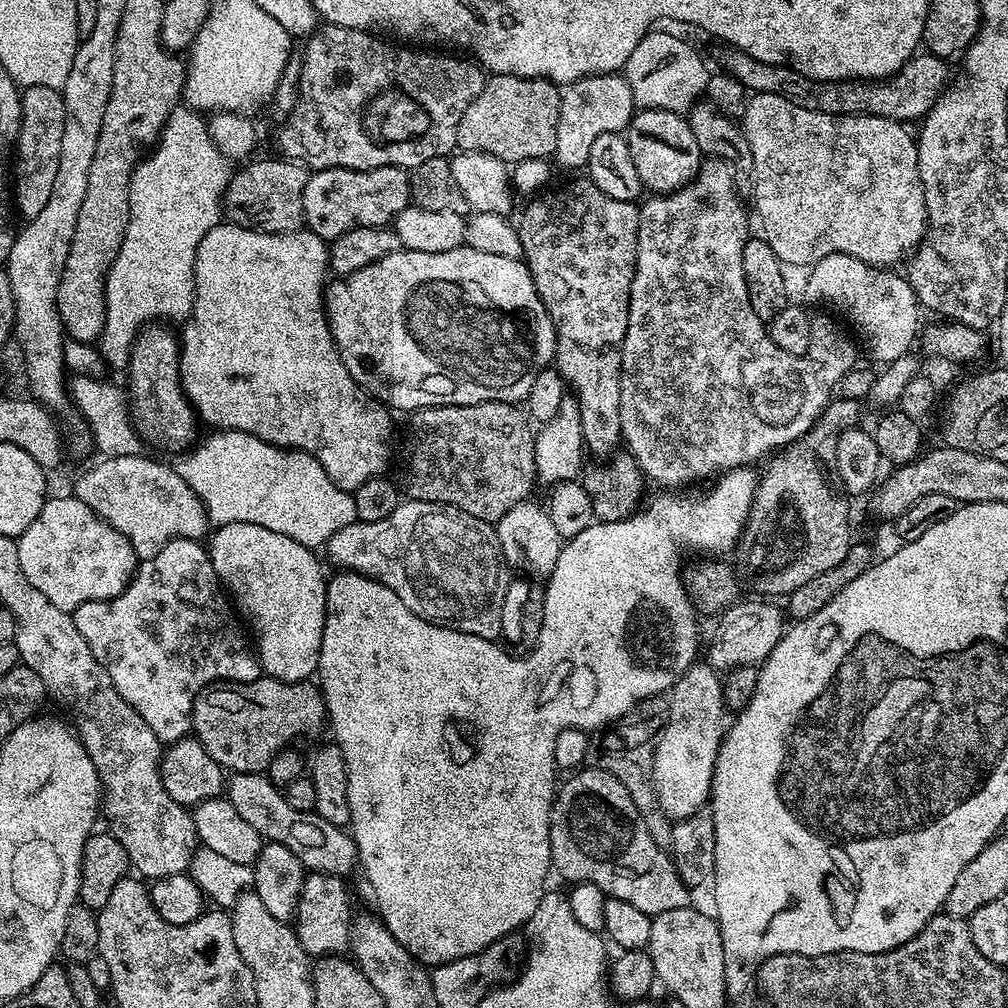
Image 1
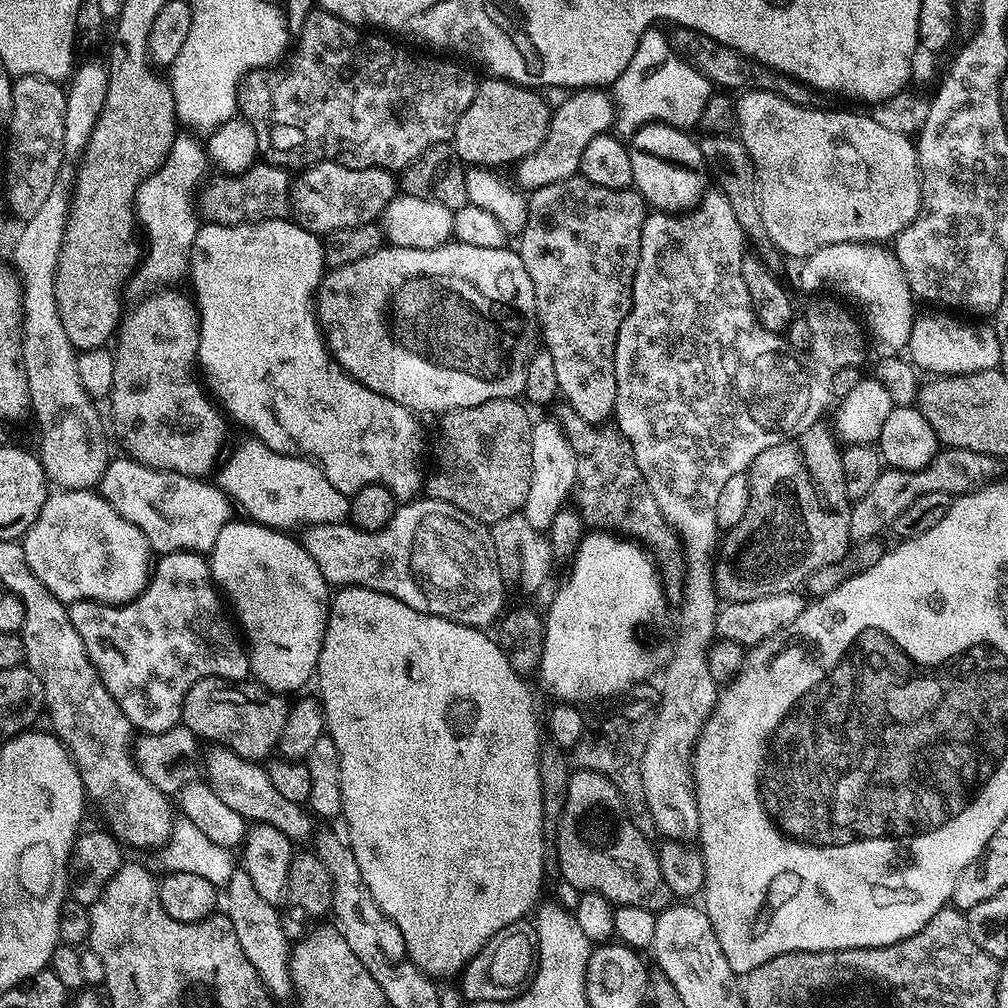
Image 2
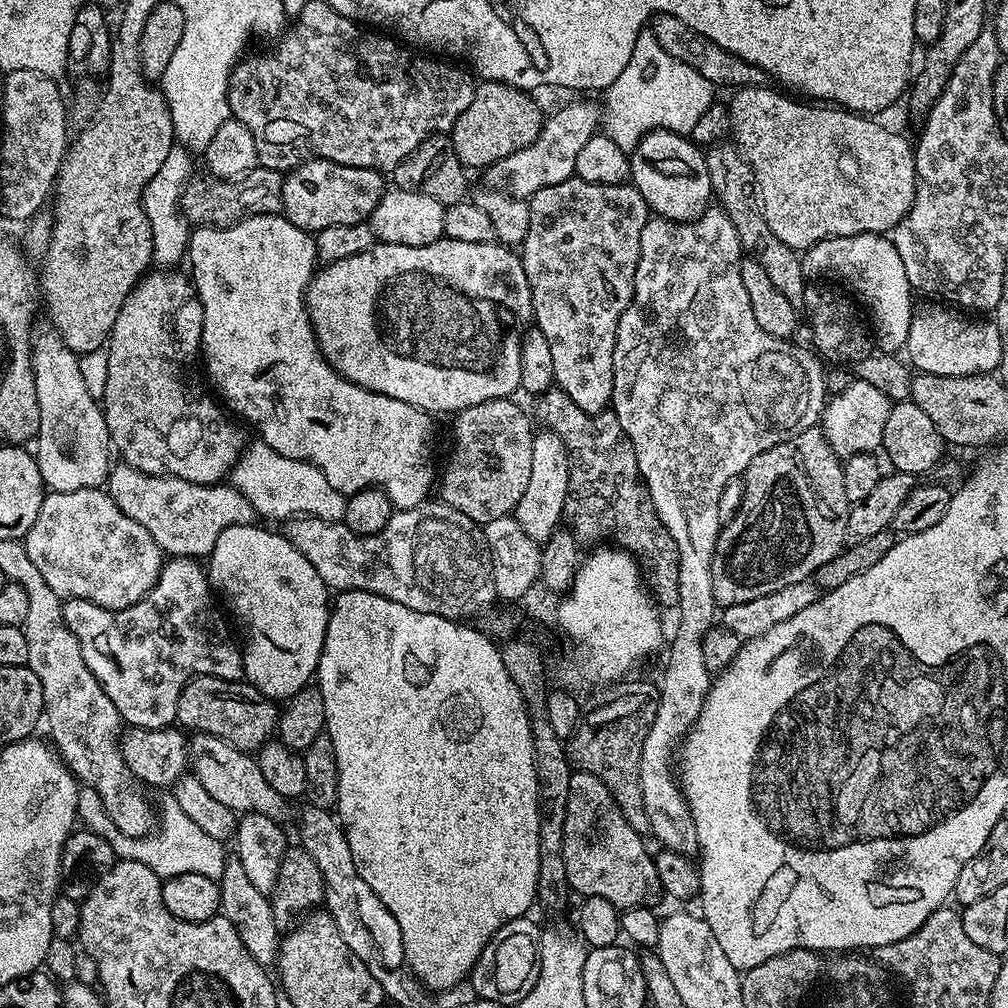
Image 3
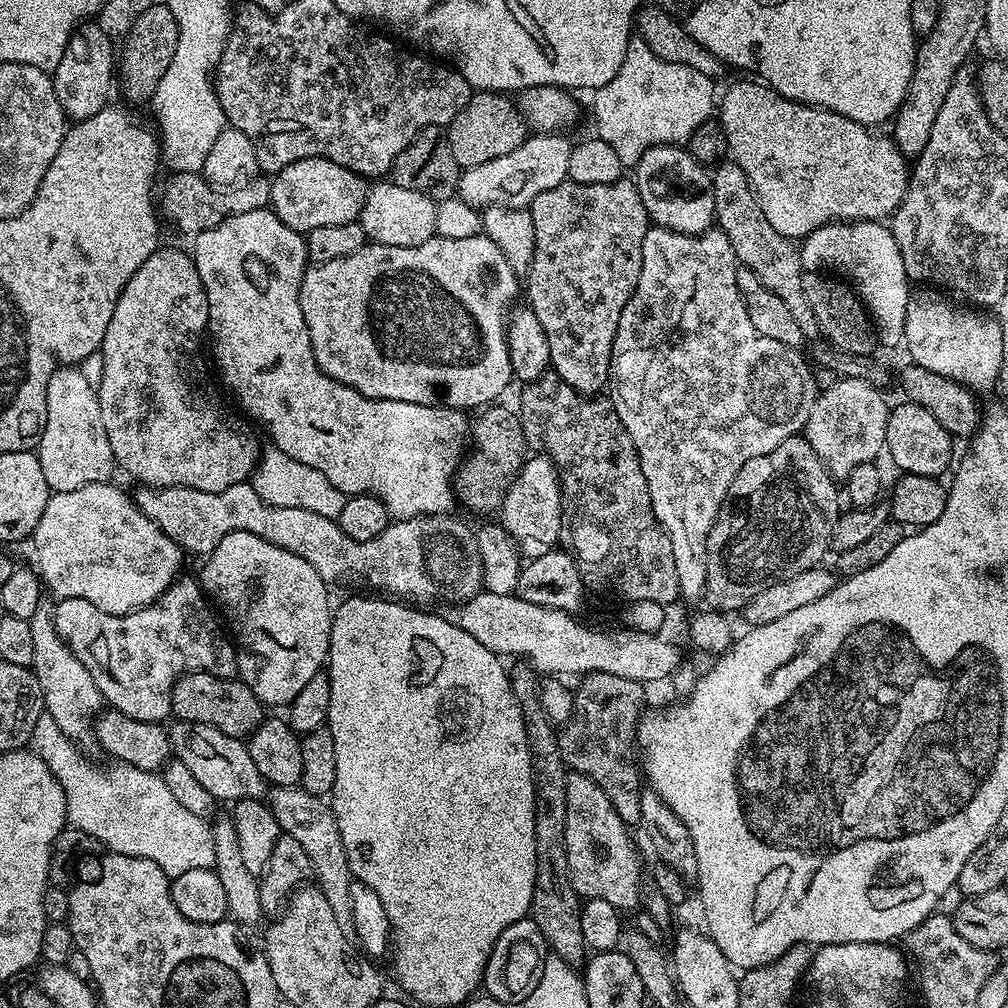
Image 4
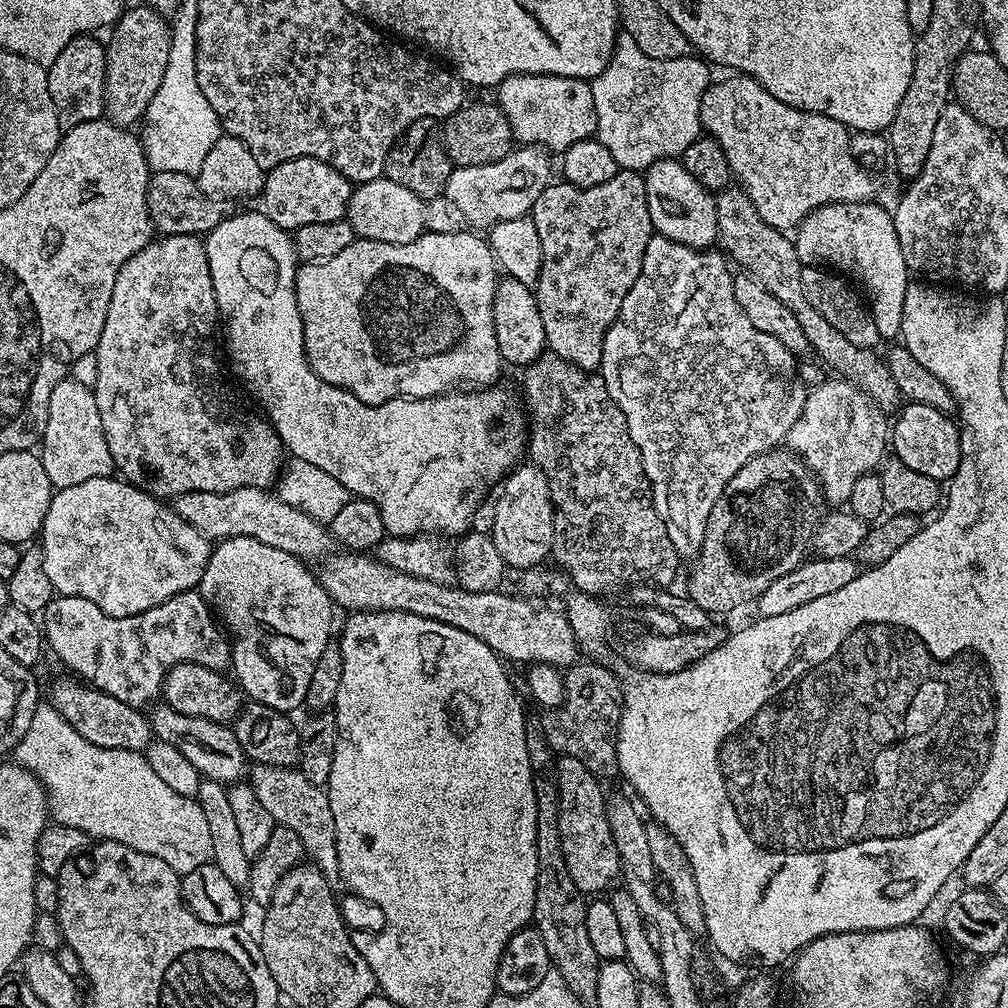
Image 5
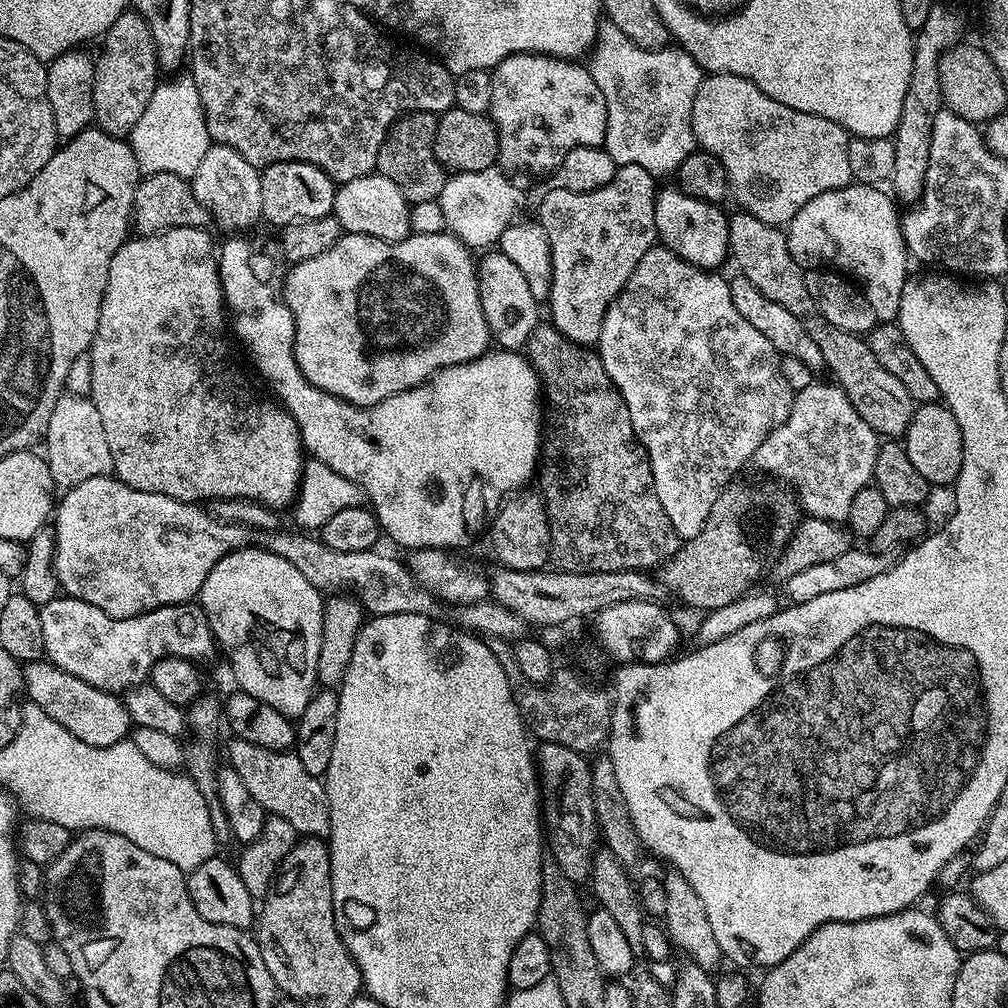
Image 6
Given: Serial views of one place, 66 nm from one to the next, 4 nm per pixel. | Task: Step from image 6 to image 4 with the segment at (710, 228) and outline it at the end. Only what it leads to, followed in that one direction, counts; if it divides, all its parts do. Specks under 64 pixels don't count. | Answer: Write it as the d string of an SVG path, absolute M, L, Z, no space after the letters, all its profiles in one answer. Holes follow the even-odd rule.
M659 144L635 164L634 183L642 194L642 206L646 206L648 219L655 227L669 228L678 234L701 236L713 227L716 219L714 190L709 169L690 155L687 147Z

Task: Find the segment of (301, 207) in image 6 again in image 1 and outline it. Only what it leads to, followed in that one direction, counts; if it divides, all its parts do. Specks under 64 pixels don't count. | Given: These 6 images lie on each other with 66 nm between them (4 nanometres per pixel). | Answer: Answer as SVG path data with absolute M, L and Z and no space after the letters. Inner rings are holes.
M321 168L313 171L306 182L306 190L302 194L302 210L307 231L322 237L325 242L337 240L346 230L354 230L362 226L383 228L393 223L394 217L403 208L409 207L412 191L408 185L409 173L403 168L371 168L363 172L353 168Z

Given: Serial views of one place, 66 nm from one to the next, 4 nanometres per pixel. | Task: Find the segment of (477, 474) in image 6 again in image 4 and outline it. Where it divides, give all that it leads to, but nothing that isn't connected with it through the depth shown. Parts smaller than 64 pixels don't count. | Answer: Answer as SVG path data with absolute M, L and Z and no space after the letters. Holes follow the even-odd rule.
M267 207L226 218L221 224L210 230L195 233L193 240L196 241L193 242L192 248L190 247L190 255L202 278L202 286L206 290L206 302L208 303L206 332L210 340L212 336L212 352L216 355L216 364L220 367L225 382L232 387L233 394L240 399L241 406L245 408L243 411L261 429L264 427L268 431L268 436L272 439L269 441L278 450L282 450L282 454L290 454L290 458L294 458L294 462L306 462L306 466L314 466L314 470L322 470L322 474L326 474L326 479L333 486L338 486L338 490L342 490L345 497L376 496L386 506L392 520L409 520L415 516L443 516L451 513L453 511L452 504L454 505L454 477L456 469L460 467L460 462L466 455L466 441L470 436L469 417L464 417L467 415L458 408L441 408L440 406L426 406L414 402L366 398L362 394L358 394L358 390L330 378L318 367L310 342L310 330L306 326L306 318L302 318L302 306L300 305L302 278L305 268L310 264L308 251L304 245L305 237L301 233L290 230L290 226L282 223L271 207Z

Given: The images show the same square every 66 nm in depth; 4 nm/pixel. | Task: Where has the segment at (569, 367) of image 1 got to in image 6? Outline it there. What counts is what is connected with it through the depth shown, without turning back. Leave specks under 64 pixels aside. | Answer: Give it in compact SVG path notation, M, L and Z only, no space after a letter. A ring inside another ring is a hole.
M622 164L614 178L598 190L575 192L555 187L541 198L538 216L546 242L550 242L552 263L546 316L570 342L592 346L602 334L606 310L642 262L642 254L657 243L654 206L658 180L642 166Z

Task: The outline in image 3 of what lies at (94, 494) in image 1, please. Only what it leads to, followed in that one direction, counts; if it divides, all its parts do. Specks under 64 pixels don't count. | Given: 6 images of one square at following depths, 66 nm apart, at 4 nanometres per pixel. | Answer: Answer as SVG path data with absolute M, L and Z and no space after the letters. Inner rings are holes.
M123 462L117 463L108 473L106 491L108 497L122 510L122 514L134 518L138 526L146 526L150 538L154 538L161 552L172 558L206 558L214 550L214 542L218 542L218 534L222 534L222 530L235 524L251 524L257 519L250 502L234 487L225 486L223 483L195 484L177 476L146 474Z

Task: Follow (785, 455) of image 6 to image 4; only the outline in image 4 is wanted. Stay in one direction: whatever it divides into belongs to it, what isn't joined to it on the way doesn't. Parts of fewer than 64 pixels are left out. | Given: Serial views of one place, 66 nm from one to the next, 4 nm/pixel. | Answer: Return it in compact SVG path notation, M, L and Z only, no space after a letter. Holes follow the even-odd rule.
M853 376L838 379L834 386L817 395L806 418L803 435L833 480L847 481L850 470L873 463L877 459L875 456L885 451L884 439L890 404L884 401L884 395L881 389Z

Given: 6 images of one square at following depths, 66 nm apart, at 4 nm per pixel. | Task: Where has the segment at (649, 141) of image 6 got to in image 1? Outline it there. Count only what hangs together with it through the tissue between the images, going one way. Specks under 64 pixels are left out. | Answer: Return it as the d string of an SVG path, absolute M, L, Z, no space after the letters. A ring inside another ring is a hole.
M653 30L634 46L634 54L630 54L624 63L622 75L630 86L632 102L637 109L657 108L687 114L692 105L707 93L710 68L682 37Z

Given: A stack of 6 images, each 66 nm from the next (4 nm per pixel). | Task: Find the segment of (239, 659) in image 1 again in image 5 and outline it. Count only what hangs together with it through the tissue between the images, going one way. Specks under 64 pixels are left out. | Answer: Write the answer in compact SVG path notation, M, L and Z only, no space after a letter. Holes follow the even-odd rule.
M196 590L179 592L174 598L142 614L134 614L126 618L114 618L98 610L94 602L86 602L86 598L56 594L43 610L42 631L50 652L53 652L70 671L77 672L72 674L98 691L110 694L110 698L118 698L118 702L126 702L131 708L143 709L144 704L151 705L161 695L166 674L174 666L197 664L224 670L232 662L229 637L222 631L213 609L209 608L208 603Z

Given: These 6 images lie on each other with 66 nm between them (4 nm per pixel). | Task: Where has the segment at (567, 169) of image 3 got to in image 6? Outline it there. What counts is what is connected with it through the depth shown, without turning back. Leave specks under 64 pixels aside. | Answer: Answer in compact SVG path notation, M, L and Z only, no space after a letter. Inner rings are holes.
M493 166L486 170L458 172L444 181L439 201L445 229L470 250L491 249L499 241L500 235L521 215L520 203L524 196L519 186L507 175L511 176L507 171Z

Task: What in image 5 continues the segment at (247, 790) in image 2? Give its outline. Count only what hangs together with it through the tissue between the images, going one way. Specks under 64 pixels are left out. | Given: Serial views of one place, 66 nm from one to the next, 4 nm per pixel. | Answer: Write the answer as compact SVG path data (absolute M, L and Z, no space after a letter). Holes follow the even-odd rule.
M163 702L157 703L151 711L147 713L147 718L153 737L174 746L174 750L178 750L200 771L203 779L213 780L225 786L241 783L245 779L250 761L245 756L235 731L229 725L216 724L206 718L178 714L178 710Z

